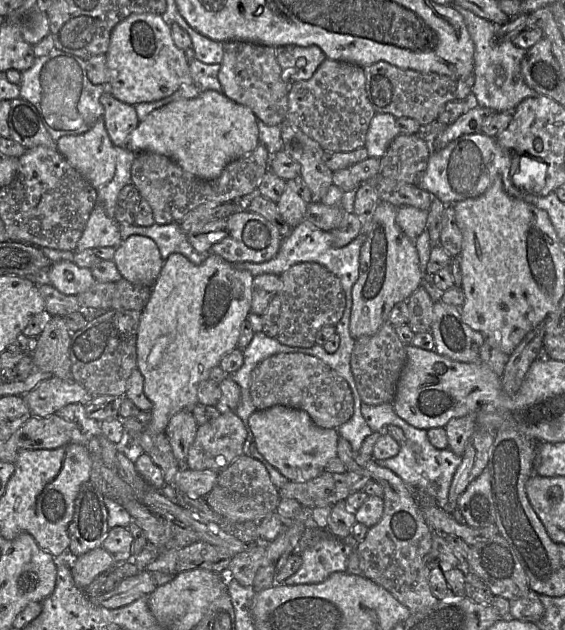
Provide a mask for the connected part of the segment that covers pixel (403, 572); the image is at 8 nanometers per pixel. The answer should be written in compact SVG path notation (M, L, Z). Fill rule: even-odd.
M340 436L337 456L348 471L369 475L384 491L384 511L380 521L368 529L360 542L355 543L361 575L389 591L411 614L435 605L439 600L430 590L428 562L433 530L425 521L412 489L390 469L378 465L373 458L354 452L350 443Z

